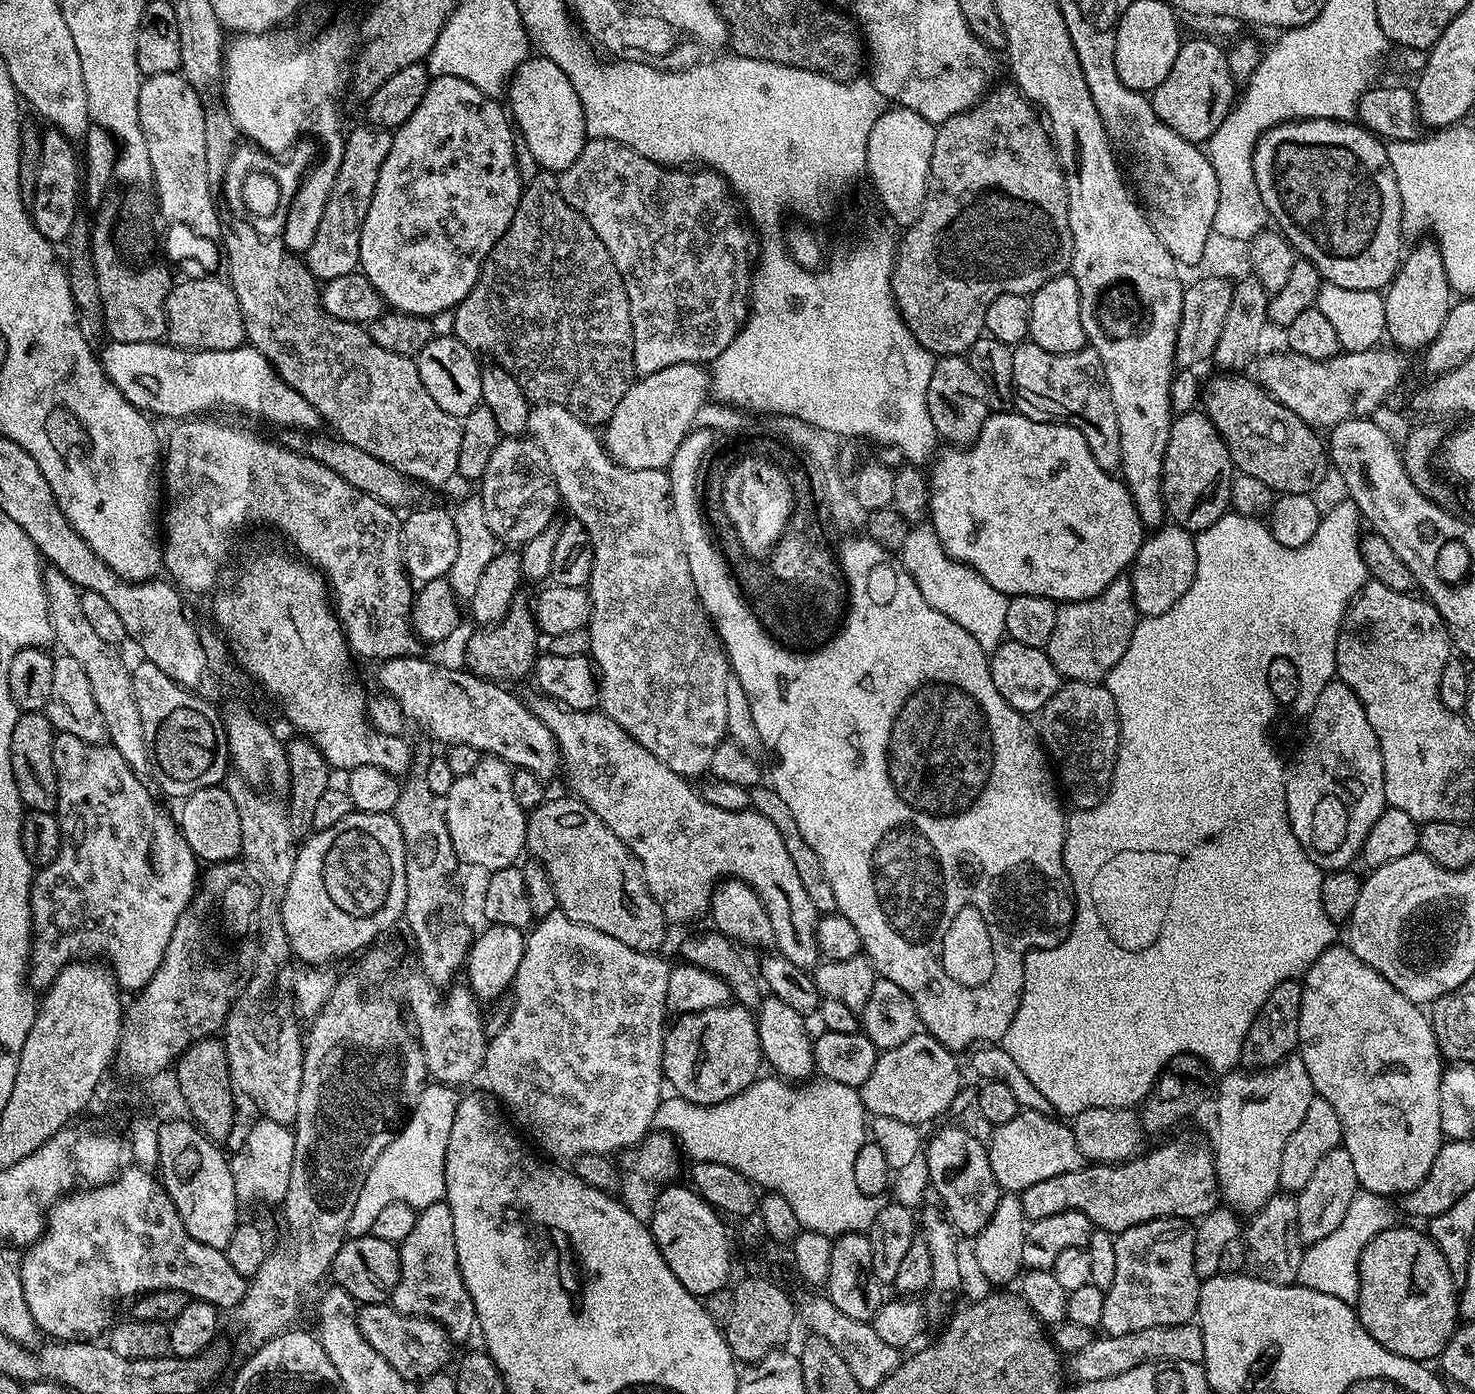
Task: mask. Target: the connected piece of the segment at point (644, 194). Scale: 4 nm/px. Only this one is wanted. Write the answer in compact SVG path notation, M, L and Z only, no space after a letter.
M589 139L584 145L582 154L574 158L574 162L558 176L560 193L586 222L594 229L594 234L602 238L602 246L610 250L610 258L614 258L614 266L618 266L618 274L622 274L622 282L626 286L626 298L630 302L630 326L634 334L634 366L640 376L649 376L658 370L666 370L666 366L679 364L707 365L716 360L730 342L738 334L738 330L747 320L750 311L750 293L752 291L752 273L758 259L758 236L751 223L742 215L742 208L734 199L734 193L723 176L703 166L689 170L684 166L659 164L632 148L613 140Z

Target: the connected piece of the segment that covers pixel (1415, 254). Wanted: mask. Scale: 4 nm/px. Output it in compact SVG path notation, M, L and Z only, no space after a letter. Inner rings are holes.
M1428 240L1405 255L1399 271L1385 291L1385 335L1404 352L1423 351L1441 332L1452 305L1452 291L1445 274L1440 248Z

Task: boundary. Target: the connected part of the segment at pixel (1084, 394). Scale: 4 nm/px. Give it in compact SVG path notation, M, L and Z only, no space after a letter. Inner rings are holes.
M1031 342L1015 345L1012 348L1012 391L1015 411L1021 412L1031 420L1070 425L1074 430L1078 430L1078 434L1082 434L1082 438L1086 438L1086 446L1090 454L1094 454L1094 462L1098 462L1098 466L1102 466L1104 472L1119 473L1122 438L1118 430L1118 418L1114 410L1114 402L1110 398L1102 358L1098 358L1098 354L1091 346L1079 348L1070 354L1058 354L1050 350L1042 350L1042 346Z

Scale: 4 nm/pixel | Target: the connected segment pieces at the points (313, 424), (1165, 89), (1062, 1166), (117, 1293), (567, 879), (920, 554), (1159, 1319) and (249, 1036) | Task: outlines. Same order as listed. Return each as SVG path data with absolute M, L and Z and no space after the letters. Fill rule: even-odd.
M160 340L125 344L108 342L104 349L99 349L98 357L110 382L118 386L126 402L153 417L196 418L201 414L211 413L208 412L211 408L233 408L236 412L249 412L250 415L261 416L272 424L281 424L281 429L284 430L316 430L322 424L318 410L314 410L314 406L310 406L310 402L306 402L306 398L302 398L302 394L298 394L294 386L290 386L280 377L266 354L251 346L241 346L234 350L202 350L178 348Z
M1185 39L1178 50L1178 58L1174 58L1174 66L1170 66L1170 74L1162 78L1150 99L1154 114L1158 114L1174 134L1200 146L1212 140L1214 130L1222 126L1237 96L1238 85L1230 74L1227 51L1212 40Z
M1022 1110L1010 1122L991 1129L992 1141L989 1139L986 1144L990 1170L994 1170L994 1178L1005 1193L1019 1194L1030 1186L1038 1186L1038 1182L1046 1182L1046 1178L1058 1178L1058 1174L1070 1174L1085 1167L1071 1127L1062 1123L1045 1112Z
M131 1166L132 1168L125 1167L123 1171L117 1175L116 1179L110 1181L108 1184L97 1184L95 1186L84 1186L79 1190L73 1190L63 1196L60 1197L59 1200L56 1201L55 1204L52 1205L51 1208L48 1209L48 1215L46 1217L46 1223L44 1226L44 1232L40 1237L37 1238L32 1244L28 1245L27 1248L23 1249L20 1262L18 1261L18 1271L21 1278L22 1291L25 1294L26 1298L26 1306L29 1307L30 1315L33 1318L33 1322L36 1323L39 1331L43 1333L45 1337L51 1338L56 1342L76 1342L81 1338L96 1338L96 1336L101 1332L101 1334L107 1333L109 1331L110 1325L113 1323L114 1317L112 1317L112 1300L128 1300L131 1301L133 1298L139 1298L144 1295L145 1292L157 1292L158 1290L182 1290L186 1295L188 1295L191 1299L194 1300L205 1300L206 1302L210 1302L213 1306L217 1308L217 1310L225 1310L224 1308L228 1308L228 1310L235 1310L237 1306L242 1302L242 1298L244 1297L244 1291L247 1290L249 1286L249 1281L242 1275L238 1274L238 1270L234 1270L234 1266L230 1266L230 1262L228 1261L227 1255L221 1249L211 1248L210 1246L206 1246L202 1242L198 1242L194 1238L190 1238L190 1234L186 1234L186 1226L182 1222L182 1218L178 1214L178 1210L174 1206L174 1202L169 1198L167 1190L164 1189L163 1183L149 1169L142 1168L139 1166Z
M565 794L557 799L548 798L533 809L528 816L527 851L533 859L537 859L548 877L551 878L556 895L556 907L570 918L570 922L578 922L582 926L590 926L594 930L602 930L602 934L610 934L610 938L618 938L618 942L626 942L639 952L659 953L664 944L664 912L654 902L650 890L646 886L646 878L642 874L642 866L632 856L632 851L620 841L618 834L610 830L575 796Z
M925 522L909 527L906 542L900 548L898 555L902 566L910 574L910 578L914 578L918 590L922 590L922 598L926 598L926 602L930 602L930 606L934 606L938 614L946 614L950 622L958 622L958 626L962 626L962 630L966 630L966 634L970 634L970 638L974 638L974 642L982 646L985 654L990 654L1002 643L1006 638L1006 606L1009 597L994 590L994 586L990 586L990 582L986 582L986 578L982 578L982 574L978 574L978 570L974 570L971 564L963 564L961 560L956 560L950 554L946 554L931 523Z
M1167 1216L1158 1218L1150 1222L1142 1222L1138 1226L1130 1226L1126 1231L1119 1233L1114 1239L1114 1282L1104 1293L1104 1305L1102 1306L1102 1318L1100 1319L1100 1328L1107 1335L1117 1336L1118 1334L1134 1334L1138 1330L1150 1330L1160 1326L1178 1326L1187 1324L1197 1315L1200 1307L1200 1285L1202 1283L1200 1275L1194 1270L1194 1238L1196 1237L1195 1227L1189 1221L1182 1218Z
M256 996L242 1000L233 1003L222 1029L222 1043L235 1091L245 1092L254 1103L260 1104L267 1119L291 1125L298 1114L298 1086L302 1086L302 1028L300 1032L288 1016L267 1012Z

